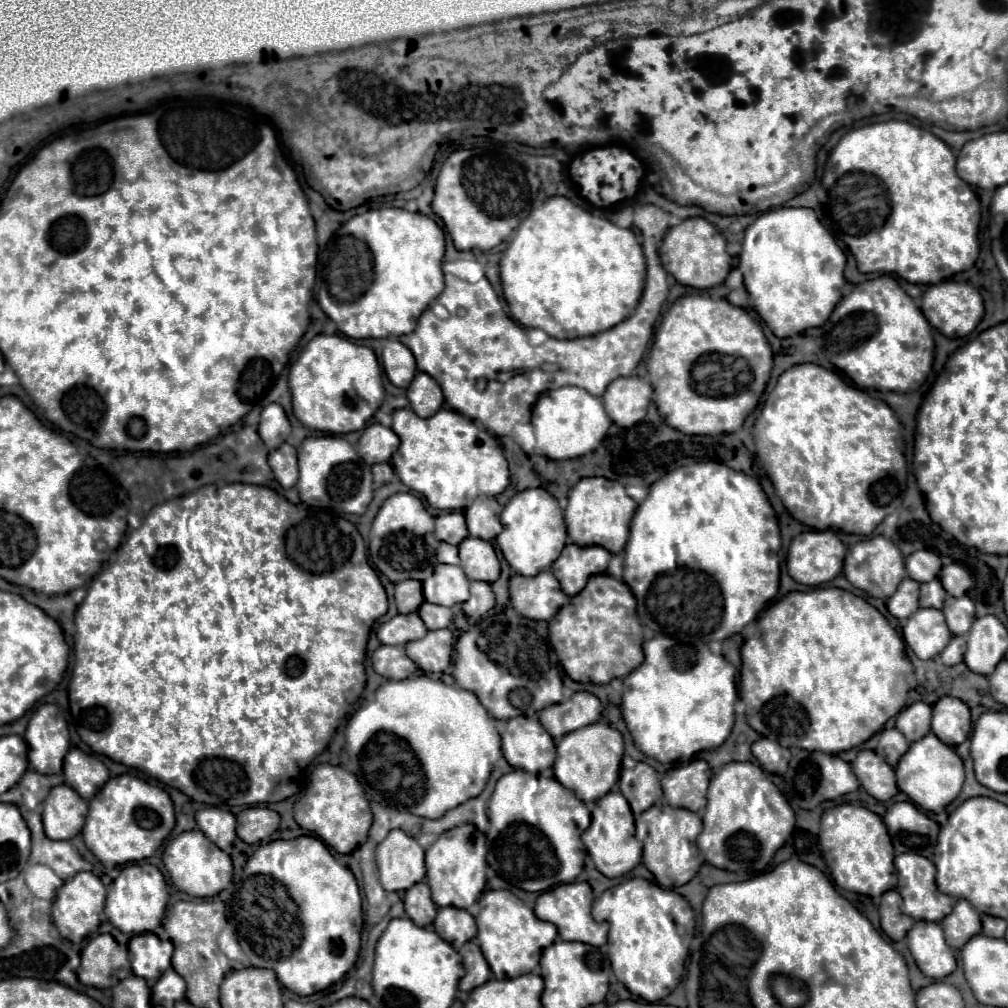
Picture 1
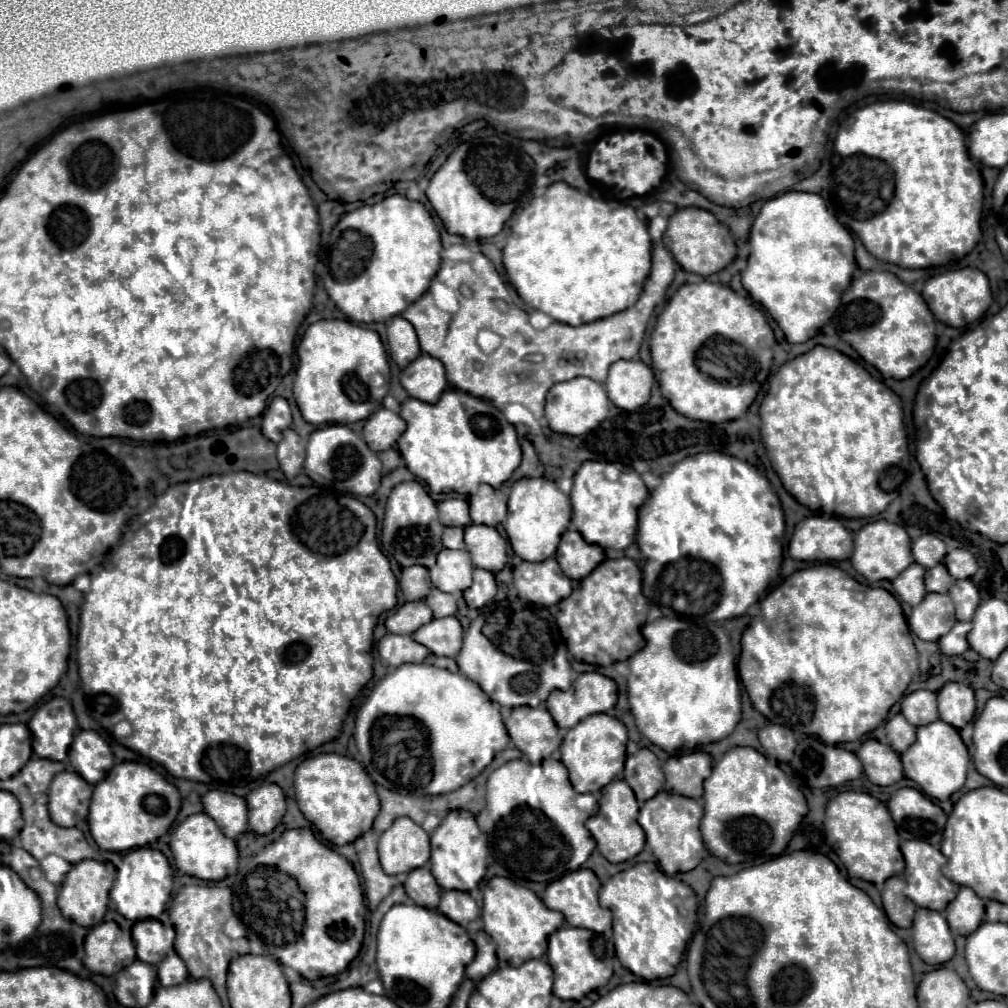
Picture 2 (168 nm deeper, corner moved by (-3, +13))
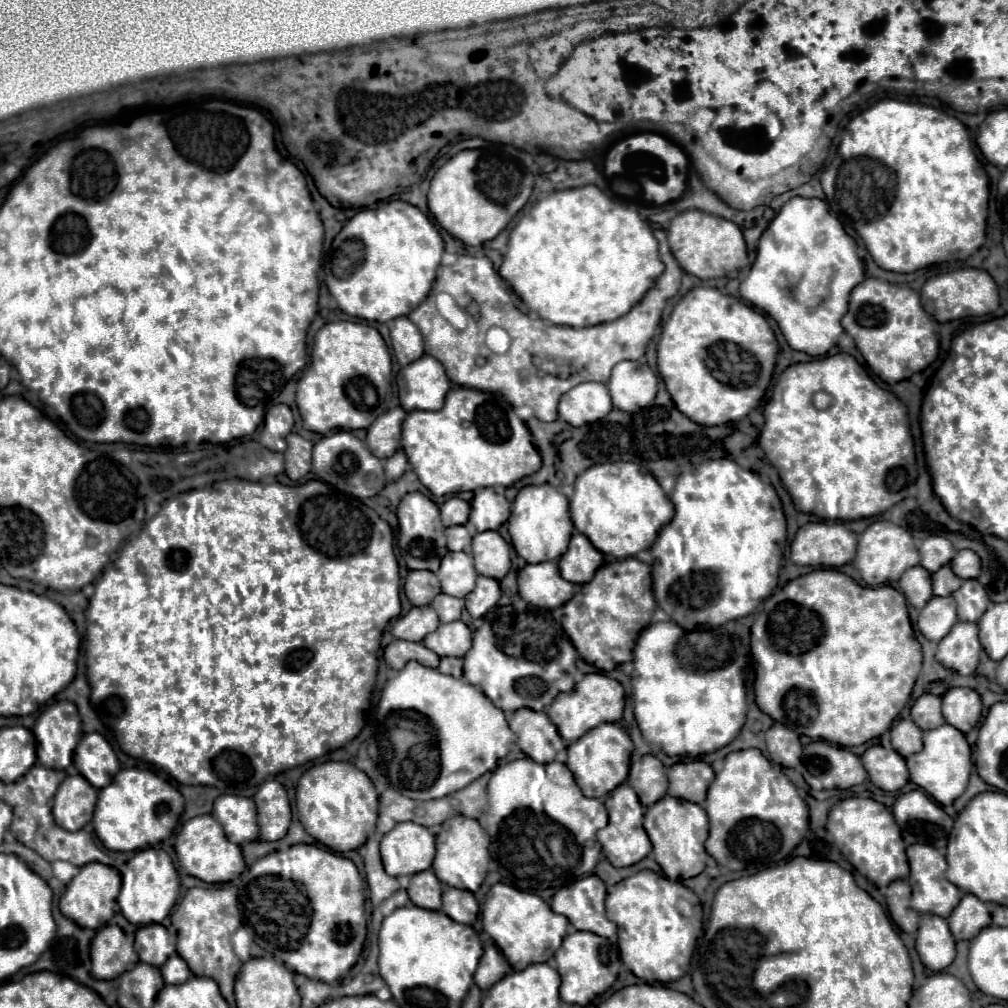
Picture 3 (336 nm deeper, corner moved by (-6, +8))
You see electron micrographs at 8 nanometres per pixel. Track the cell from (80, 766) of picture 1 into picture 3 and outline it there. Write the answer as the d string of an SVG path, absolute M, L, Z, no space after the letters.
M86 733L74 753L74 767L98 789L106 787L120 771L114 749L100 733Z

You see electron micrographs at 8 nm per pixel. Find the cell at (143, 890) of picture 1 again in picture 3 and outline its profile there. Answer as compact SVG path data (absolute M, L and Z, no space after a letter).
M152 847L142 849L126 863L126 872L122 875L122 889L118 895L118 905L122 909L122 915L134 925L162 923L176 903L178 889L180 889L180 881L170 855L162 849L152 849Z

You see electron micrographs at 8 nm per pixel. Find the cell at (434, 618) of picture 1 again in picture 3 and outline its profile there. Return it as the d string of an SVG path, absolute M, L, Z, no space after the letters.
M446 593L436 595L436 599L432 601L432 609L438 613L440 623L450 623L450 621L460 619L462 607L464 607L464 599L456 599Z

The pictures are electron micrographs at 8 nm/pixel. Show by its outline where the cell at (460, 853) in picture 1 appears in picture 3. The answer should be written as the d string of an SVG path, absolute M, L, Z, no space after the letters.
M456 815L448 819L442 825L442 831L436 835L436 857L432 869L438 881L442 881L448 887L466 889L472 893L478 891L487 873L500 867L499 863L492 859L488 845L490 845L490 837L476 819L468 819L464 815Z

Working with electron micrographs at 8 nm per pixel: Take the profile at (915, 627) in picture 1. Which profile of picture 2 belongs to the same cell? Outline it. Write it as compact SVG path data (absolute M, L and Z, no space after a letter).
M927 594L923 602L913 608L909 628L921 640L935 642L947 634L955 622L955 608L949 594Z

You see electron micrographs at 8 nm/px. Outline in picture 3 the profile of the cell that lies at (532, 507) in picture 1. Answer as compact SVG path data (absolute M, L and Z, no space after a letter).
M550 483L526 485L518 491L512 503L512 515L508 519L508 533L512 537L516 553L528 563L544 563L558 559L572 537L572 519L568 499Z

